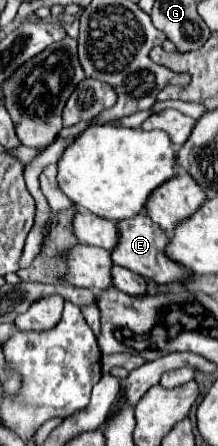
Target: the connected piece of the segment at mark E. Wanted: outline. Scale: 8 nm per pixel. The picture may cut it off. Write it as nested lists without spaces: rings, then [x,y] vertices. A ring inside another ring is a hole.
[[[141,211],[139,215],[131,217],[131,221],[119,221],[117,223],[117,231],[119,231],[119,243],[117,247],[111,251],[111,259],[115,265],[121,265],[145,279],[151,279],[155,283],[171,283],[171,281],[177,281],[181,283],[185,277],[193,275],[191,271],[175,265],[173,261],[167,261],[163,249],[167,245],[167,233],[155,225],[149,215],[145,211]]]

